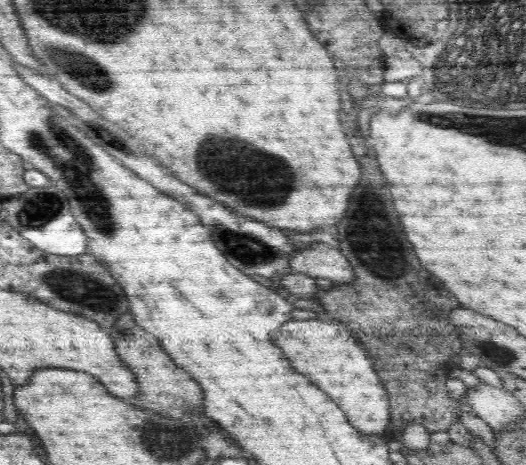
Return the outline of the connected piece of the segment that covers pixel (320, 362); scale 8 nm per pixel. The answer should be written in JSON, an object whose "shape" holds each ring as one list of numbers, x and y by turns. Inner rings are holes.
{"shape":[[324,317,296,320,282,324,271,340,289,359,291,366,327,392,333,403,348,416,348,421,359,432,382,435,391,420,390,399,374,369,370,356,355,342,350,329]]}

